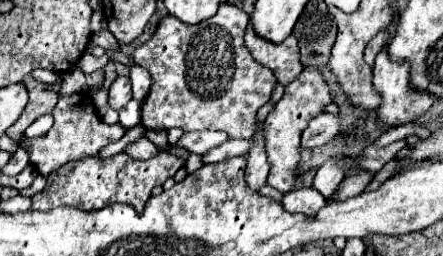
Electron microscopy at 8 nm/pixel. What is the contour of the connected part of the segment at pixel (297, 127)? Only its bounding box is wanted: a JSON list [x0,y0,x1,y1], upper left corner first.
[264,68,330,194]

